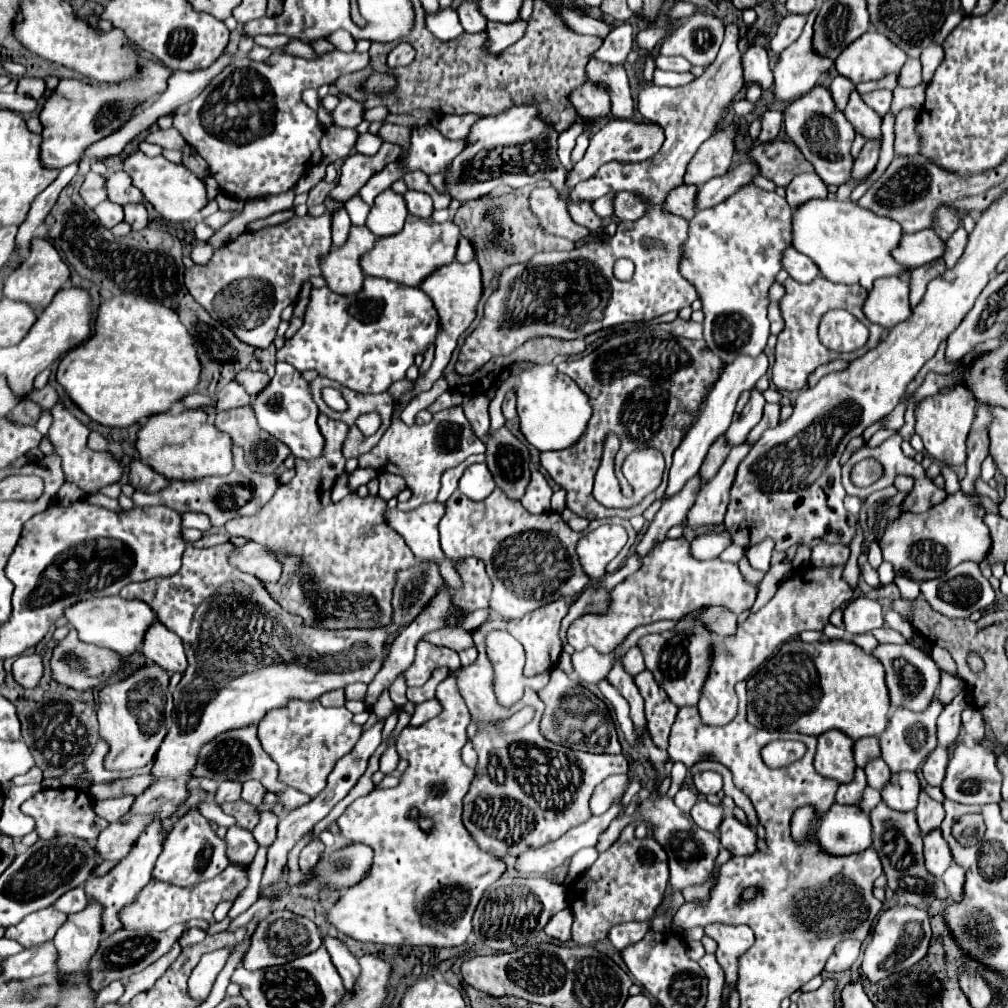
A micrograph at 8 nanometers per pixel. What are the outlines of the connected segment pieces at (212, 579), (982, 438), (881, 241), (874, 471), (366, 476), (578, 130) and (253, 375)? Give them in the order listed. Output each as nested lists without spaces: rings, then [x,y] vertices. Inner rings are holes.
[[[218,544],[212,548],[186,548],[178,576],[166,580],[134,582],[122,588],[120,596],[144,600],[162,620],[166,628],[178,634],[184,642],[188,668],[174,694],[172,724],[156,756],[152,774],[158,778],[144,794],[134,800],[130,814],[156,812],[158,820],[138,838],[138,844],[126,858],[120,860],[108,874],[90,878],[84,886],[86,896],[102,906],[102,930],[114,934],[122,928],[120,912],[134,904],[138,892],[150,882],[154,862],[162,850],[160,820],[170,816],[186,796],[186,782],[196,764],[196,754],[202,744],[226,730],[258,724],[270,710],[284,708],[290,700],[316,700],[324,692],[344,688],[352,682],[368,684],[382,668],[388,640],[412,624],[430,600],[446,590],[452,600],[452,614],[446,618],[450,626],[460,624],[470,612],[486,608],[490,600],[490,578],[478,558],[454,560],[454,568],[462,578],[462,588],[452,588],[440,574],[438,564],[418,560],[414,566],[396,574],[392,596],[392,624],[382,628],[352,628],[352,630],[318,630],[302,628],[302,620],[282,612],[260,582],[242,574],[228,564],[232,546]]]
[[[980,406],[972,424],[972,430],[966,440],[966,478],[960,480],[962,492],[974,492],[974,480],[980,476],[980,464],[988,456],[988,440],[986,440],[986,428],[990,424],[990,406]]]
[[[814,198],[792,212],[792,246],[806,254],[830,282],[860,284],[870,290],[880,276],[904,276],[906,268],[896,264],[890,254],[900,238],[902,230],[898,222],[858,208],[858,204],[852,204],[850,200]]]
[[[862,460],[853,467],[851,472],[851,480],[858,487],[867,487],[878,480],[882,475],[883,468],[880,468],[878,462],[874,460]]]
[[[356,468],[356,470],[350,474],[350,480],[348,480],[350,490],[356,492],[356,488],[358,488],[360,484],[368,484],[374,476],[378,476],[378,470],[374,472],[374,468]]]
[[[576,120],[570,128],[566,128],[564,132],[560,132],[560,138],[558,138],[558,158],[562,162],[562,166],[566,170],[572,168],[572,162],[570,162],[570,152],[576,144],[576,138],[586,132],[586,124],[582,120]]]
[[[240,370],[234,378],[234,382],[244,384],[244,388],[252,394],[252,392],[260,392],[264,388],[266,382],[270,382],[270,378],[264,372],[252,372],[252,370]]]

